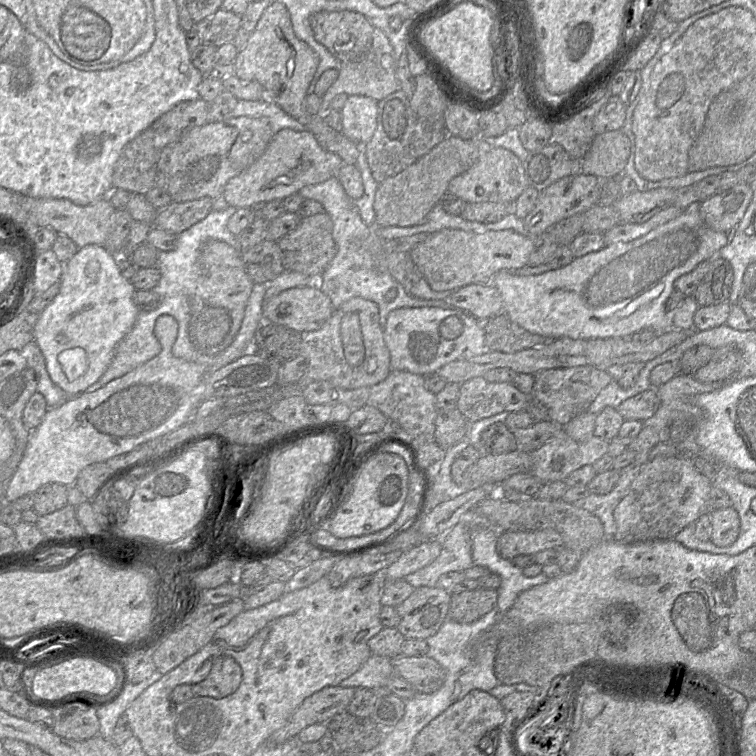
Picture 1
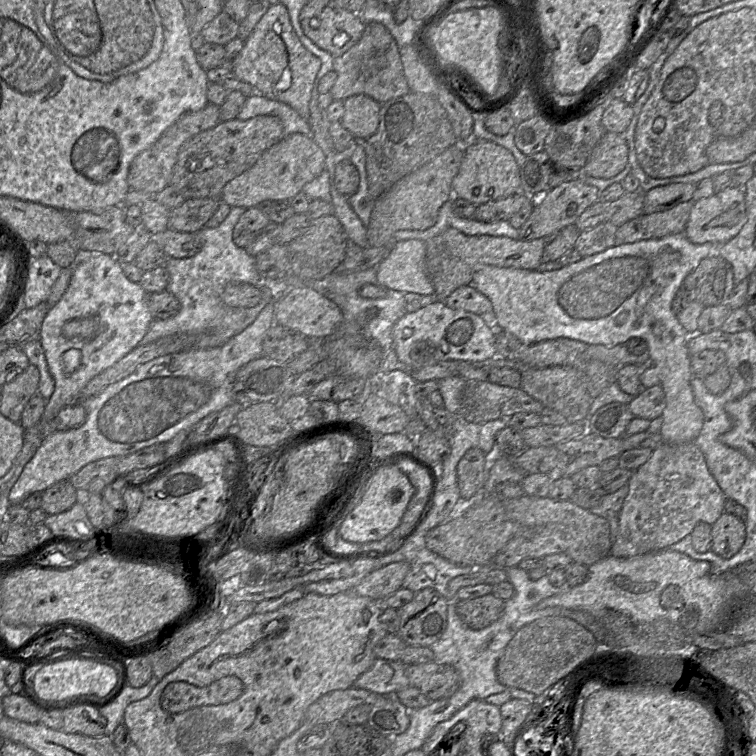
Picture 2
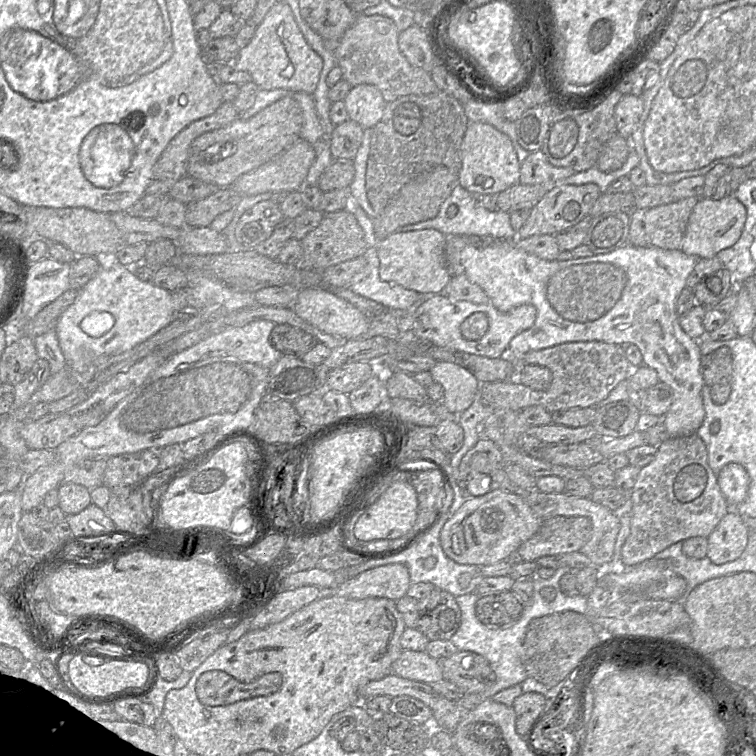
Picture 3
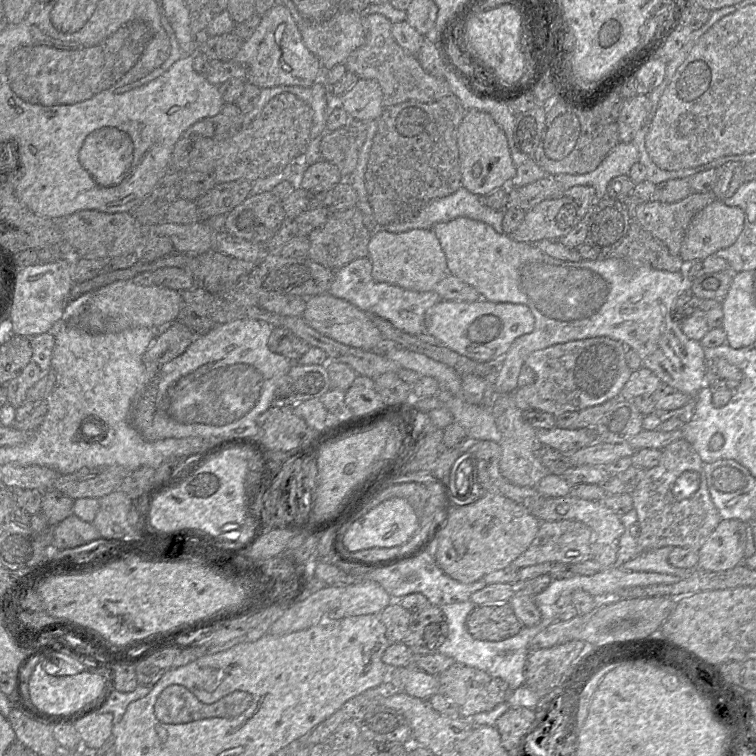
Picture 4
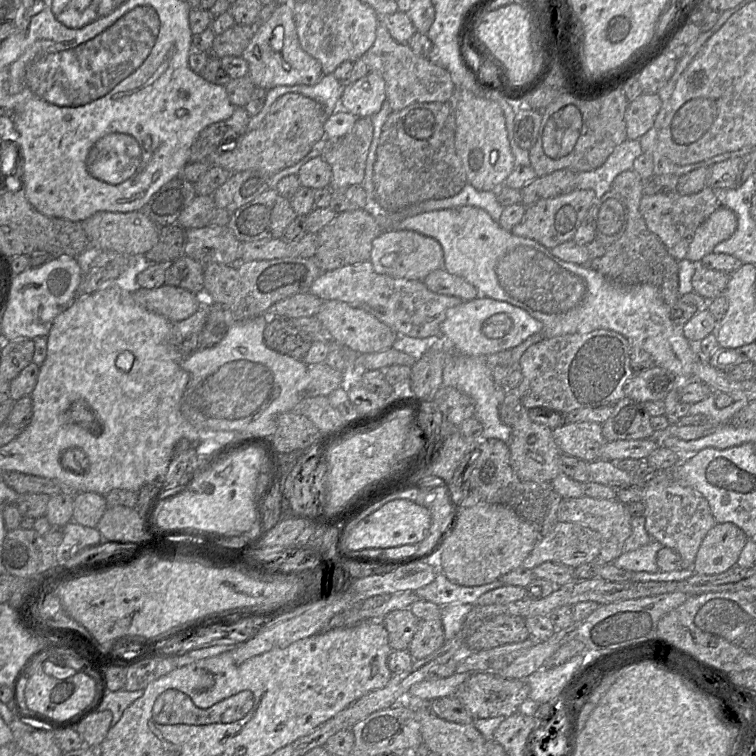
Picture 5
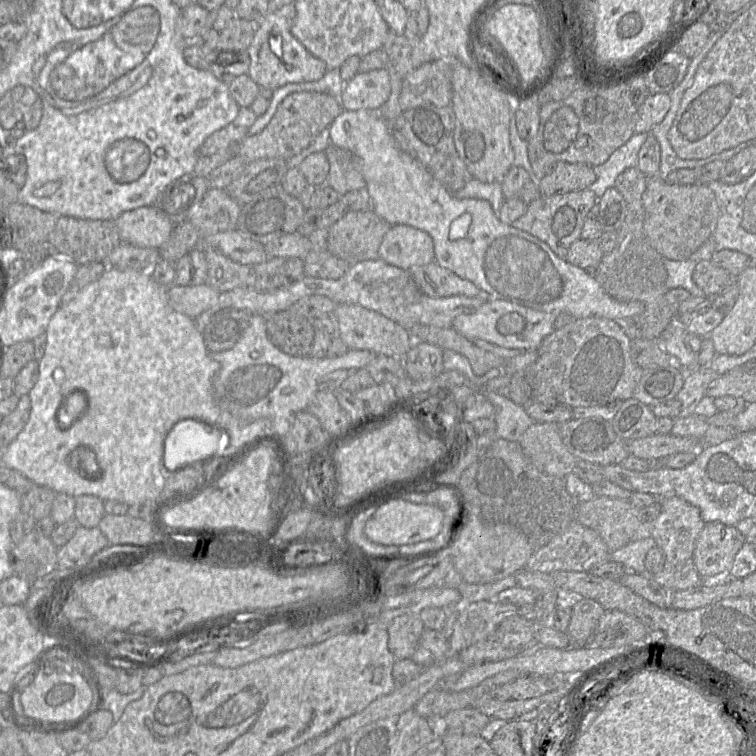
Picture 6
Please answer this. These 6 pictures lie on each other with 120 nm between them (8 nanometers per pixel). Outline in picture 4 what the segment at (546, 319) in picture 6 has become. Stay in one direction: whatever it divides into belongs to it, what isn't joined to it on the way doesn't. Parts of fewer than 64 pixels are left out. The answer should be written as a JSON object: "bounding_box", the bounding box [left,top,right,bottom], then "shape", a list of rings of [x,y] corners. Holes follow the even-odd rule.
{"bounding_box":[425,298,535,362],"shape":[[[480,298],[474,302],[441,300],[425,313],[427,333],[443,346],[478,362],[501,359],[518,337],[530,333],[535,318],[524,304],[496,303]]]}

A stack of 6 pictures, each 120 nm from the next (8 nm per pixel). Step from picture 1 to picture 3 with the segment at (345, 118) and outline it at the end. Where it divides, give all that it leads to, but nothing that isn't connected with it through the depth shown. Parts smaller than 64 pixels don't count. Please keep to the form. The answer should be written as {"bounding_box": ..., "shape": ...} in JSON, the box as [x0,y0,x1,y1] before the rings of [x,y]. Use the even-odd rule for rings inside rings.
{"bounding_box":[343,84,386,129],"shape":[[[370,84],[353,86],[343,101],[349,120],[363,129],[373,128],[381,120],[386,107],[380,90]]]}

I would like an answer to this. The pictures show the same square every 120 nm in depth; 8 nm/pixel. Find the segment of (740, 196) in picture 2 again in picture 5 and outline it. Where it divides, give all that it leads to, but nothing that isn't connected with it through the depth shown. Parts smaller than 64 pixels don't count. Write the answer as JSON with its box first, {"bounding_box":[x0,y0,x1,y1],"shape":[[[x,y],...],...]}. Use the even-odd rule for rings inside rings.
{"bounding_box":[686,206,737,262],"shape":[[[719,206],[696,230],[686,258],[693,262],[713,252],[714,247],[730,238],[737,229],[737,216],[733,210]]]}

